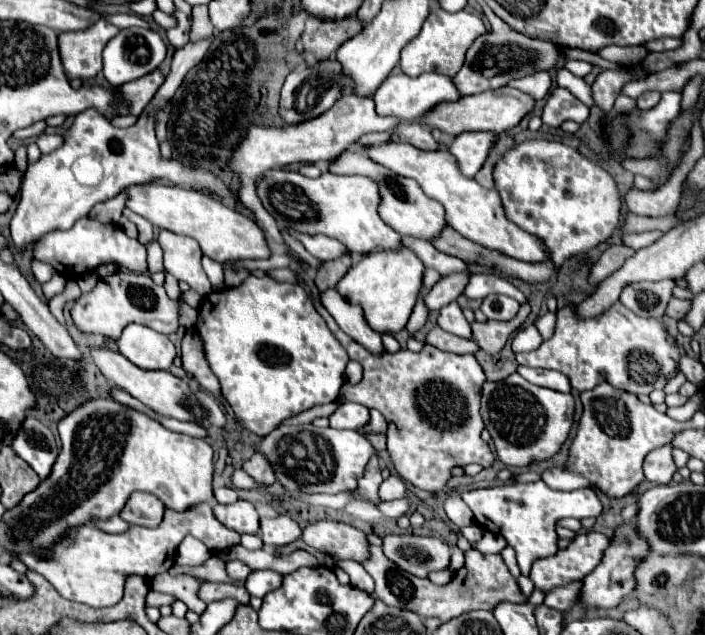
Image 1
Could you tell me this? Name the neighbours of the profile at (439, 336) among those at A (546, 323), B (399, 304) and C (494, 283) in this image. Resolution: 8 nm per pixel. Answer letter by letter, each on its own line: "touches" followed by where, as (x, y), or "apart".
A: apart
B: apart
C: apart

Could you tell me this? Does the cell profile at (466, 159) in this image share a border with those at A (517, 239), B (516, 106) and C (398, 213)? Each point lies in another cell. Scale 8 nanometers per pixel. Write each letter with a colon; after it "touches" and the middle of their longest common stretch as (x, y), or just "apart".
A: touches (458, 165)
B: touches (476, 131)
C: apart

